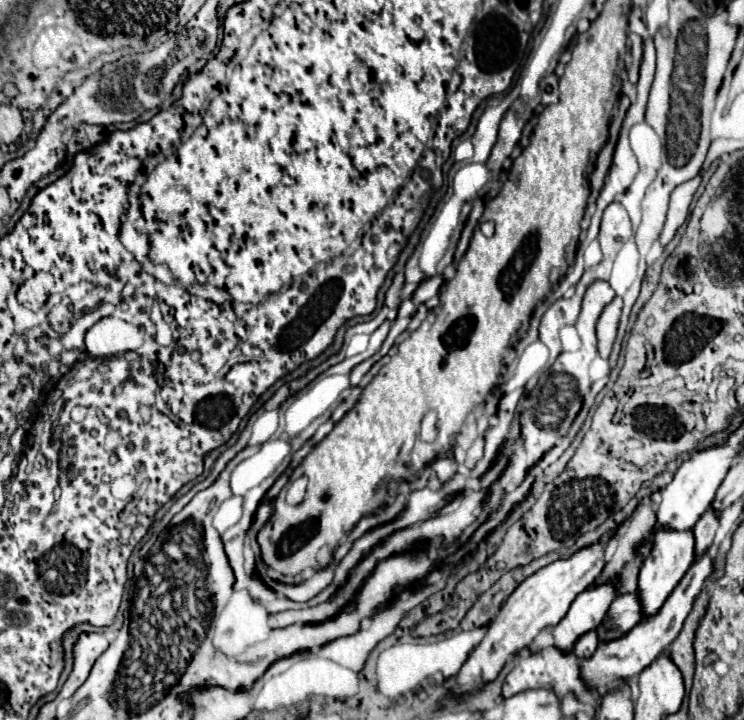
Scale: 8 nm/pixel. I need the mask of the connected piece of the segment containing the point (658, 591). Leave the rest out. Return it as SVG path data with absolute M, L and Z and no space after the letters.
M660 528L654 534L652 552L644 558L644 564L640 568L640 578L638 578L638 594L640 594L644 616L652 616L662 608L666 598L672 594L672 590L678 586L678 582L682 580L686 570L692 566L692 562L694 562L692 530L678 532L678 530L670 530L670 528Z

